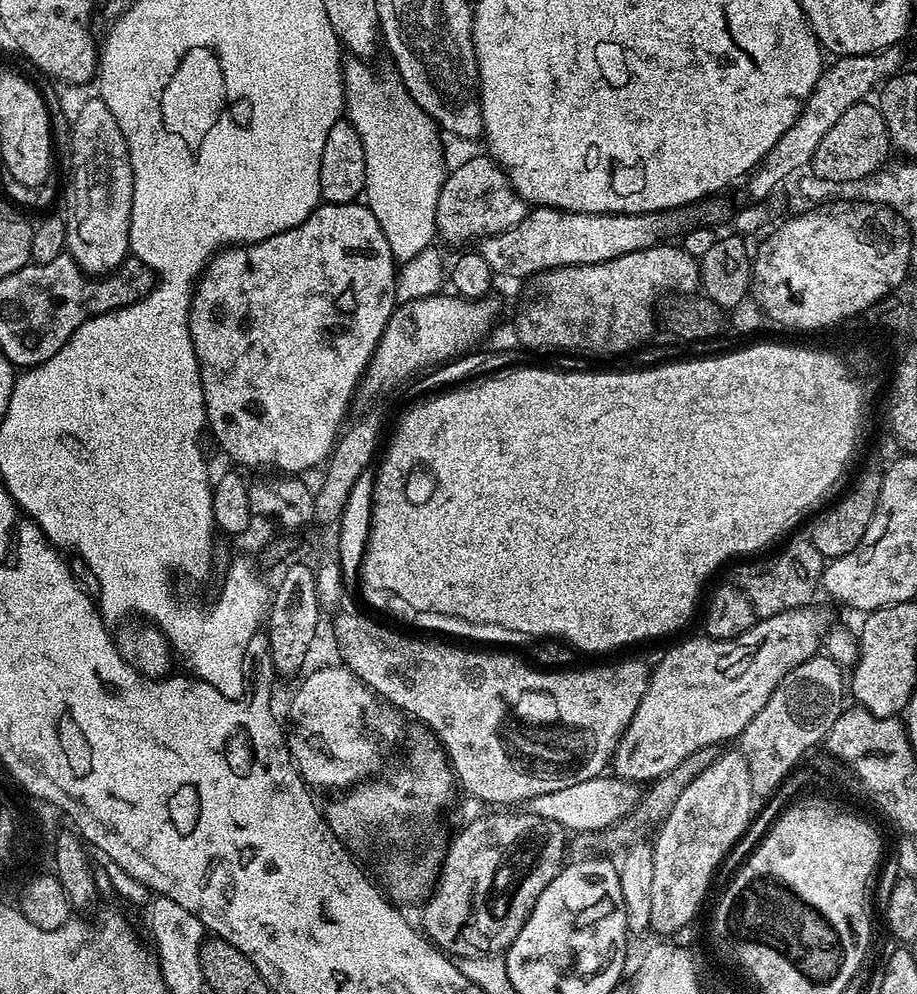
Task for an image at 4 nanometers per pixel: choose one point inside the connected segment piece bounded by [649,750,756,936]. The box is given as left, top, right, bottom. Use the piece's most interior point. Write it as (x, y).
(714, 810)

